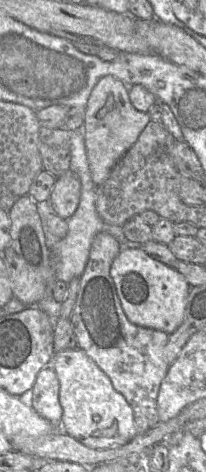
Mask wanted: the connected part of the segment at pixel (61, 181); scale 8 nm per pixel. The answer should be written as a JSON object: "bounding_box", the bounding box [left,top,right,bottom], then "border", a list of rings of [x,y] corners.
{"bounding_box":[49,170,80,220],"border":[[[68,170],[56,179],[49,203],[57,215],[68,220],[76,212],[80,198],[80,180],[73,171]]]}

